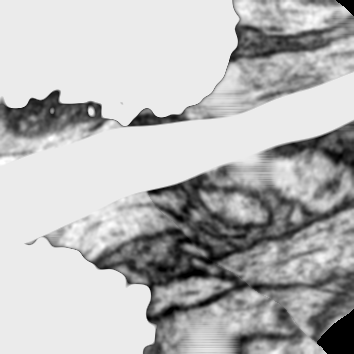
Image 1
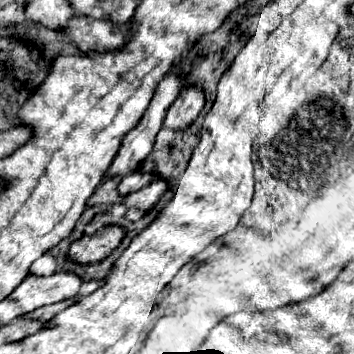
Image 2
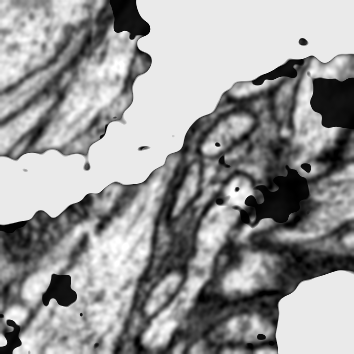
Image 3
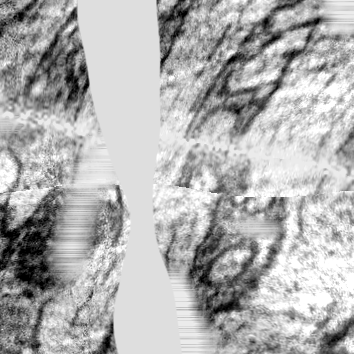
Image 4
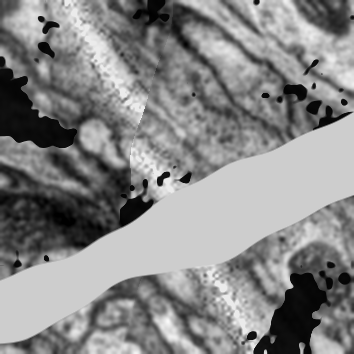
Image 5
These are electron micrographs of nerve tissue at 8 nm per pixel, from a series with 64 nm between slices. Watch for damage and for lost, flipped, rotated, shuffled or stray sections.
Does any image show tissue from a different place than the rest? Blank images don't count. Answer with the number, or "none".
none

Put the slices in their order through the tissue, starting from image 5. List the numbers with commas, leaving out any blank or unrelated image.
5, 3, 1, 2, 4

